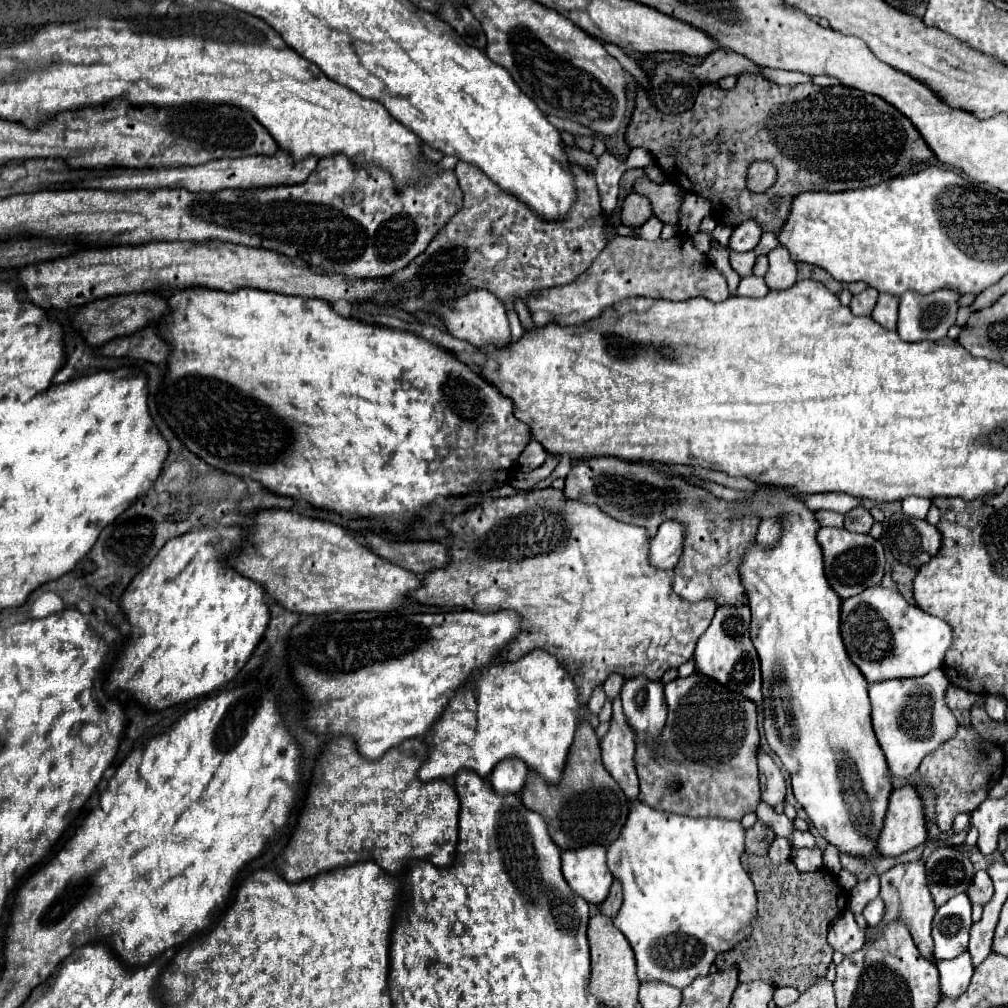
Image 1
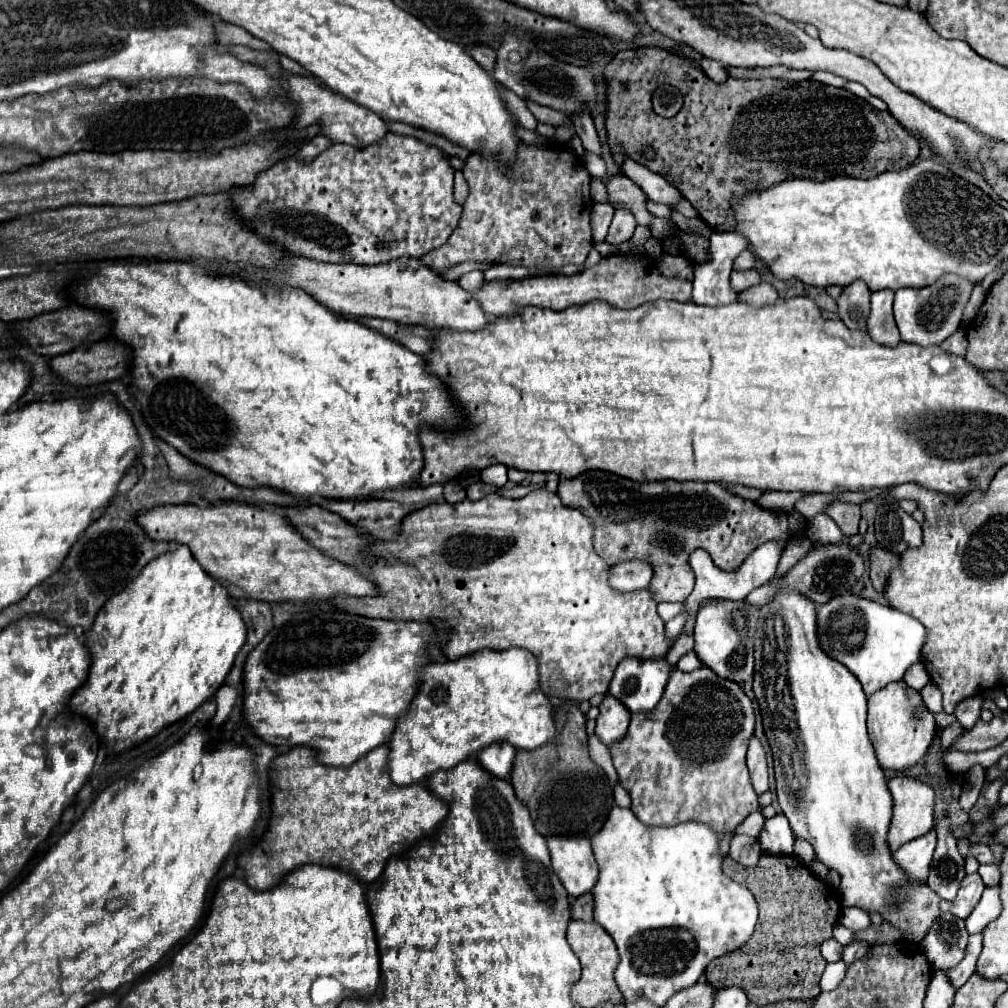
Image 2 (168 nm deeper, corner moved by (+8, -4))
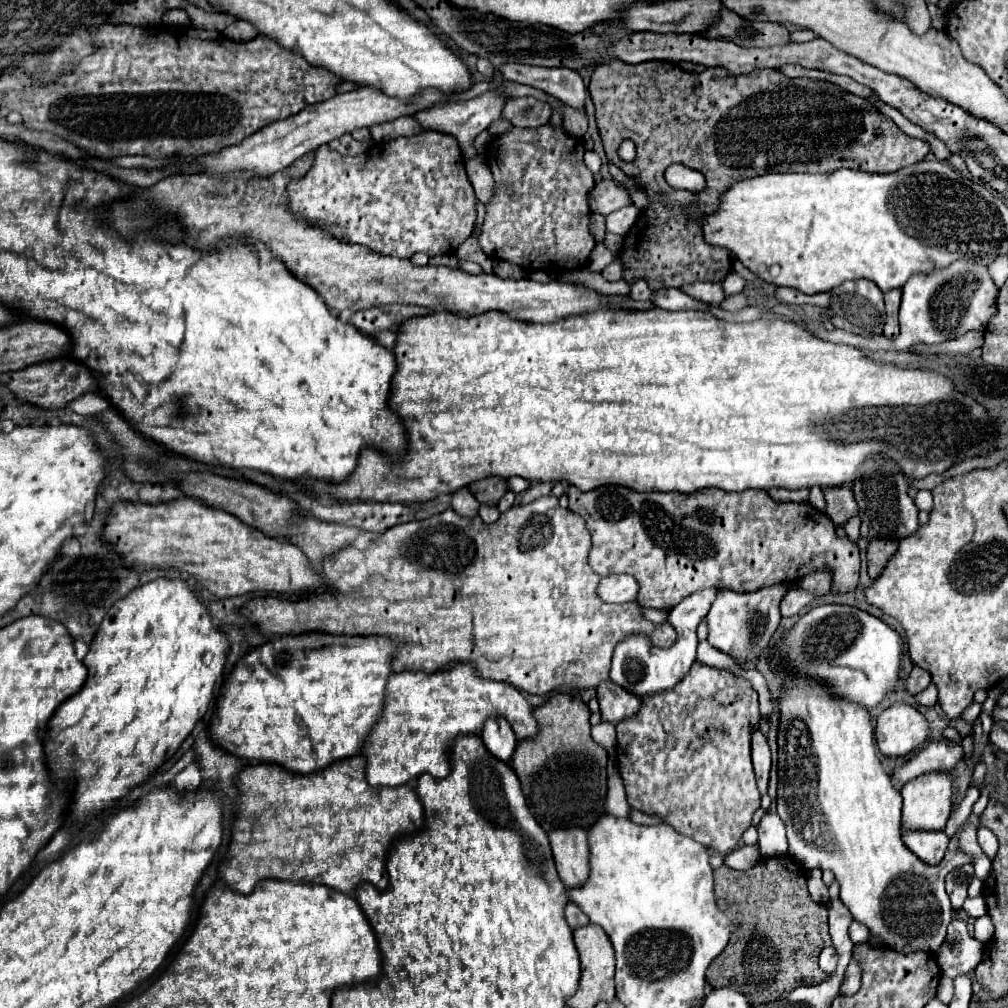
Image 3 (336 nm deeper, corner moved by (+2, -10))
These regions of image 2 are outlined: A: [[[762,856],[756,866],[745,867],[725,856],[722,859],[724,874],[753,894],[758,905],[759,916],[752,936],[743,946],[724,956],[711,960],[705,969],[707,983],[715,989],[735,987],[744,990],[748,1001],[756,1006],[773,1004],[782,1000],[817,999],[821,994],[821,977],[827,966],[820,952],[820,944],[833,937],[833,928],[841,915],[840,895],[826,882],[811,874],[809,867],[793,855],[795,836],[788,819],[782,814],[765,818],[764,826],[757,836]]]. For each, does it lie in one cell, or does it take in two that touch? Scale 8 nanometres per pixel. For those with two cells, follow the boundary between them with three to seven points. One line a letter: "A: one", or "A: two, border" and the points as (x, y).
A: two, border (762, 853), (777, 855), (792, 855)

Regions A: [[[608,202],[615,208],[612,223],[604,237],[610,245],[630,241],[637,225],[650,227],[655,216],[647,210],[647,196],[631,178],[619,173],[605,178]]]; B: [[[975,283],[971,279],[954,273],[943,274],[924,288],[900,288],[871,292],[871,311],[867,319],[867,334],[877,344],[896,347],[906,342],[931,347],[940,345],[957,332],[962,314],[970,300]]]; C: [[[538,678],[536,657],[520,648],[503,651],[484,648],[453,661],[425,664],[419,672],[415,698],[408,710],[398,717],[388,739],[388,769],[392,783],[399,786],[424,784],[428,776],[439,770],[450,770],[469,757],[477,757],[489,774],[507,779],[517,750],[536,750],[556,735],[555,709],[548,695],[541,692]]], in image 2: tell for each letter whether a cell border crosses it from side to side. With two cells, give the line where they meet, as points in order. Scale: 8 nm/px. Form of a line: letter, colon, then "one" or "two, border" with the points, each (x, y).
A: two, border (615, 209), (618, 207), (626, 209), (637, 224)
B: two, border (895, 291), (892, 301), (892, 313), (897, 330), (903, 341)
C: two, border (516, 750), (507, 741), (492, 741), (477, 756)

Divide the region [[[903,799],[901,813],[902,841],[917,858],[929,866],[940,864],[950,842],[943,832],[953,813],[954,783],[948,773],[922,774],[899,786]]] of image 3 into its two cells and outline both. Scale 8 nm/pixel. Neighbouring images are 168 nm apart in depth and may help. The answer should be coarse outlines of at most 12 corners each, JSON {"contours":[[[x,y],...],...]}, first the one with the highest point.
{"contours":[[[948,773],[899,786],[901,831],[944,830],[953,813]],[[942,830],[905,831],[902,841],[929,866],[940,864],[950,842]]]}

